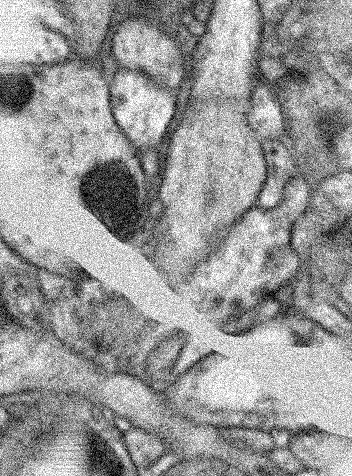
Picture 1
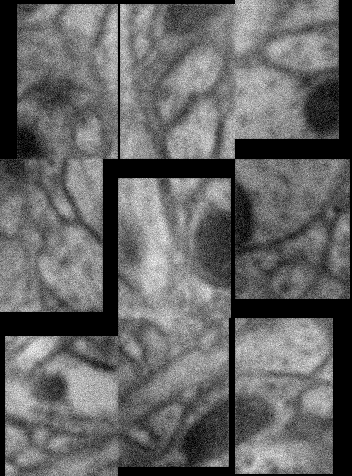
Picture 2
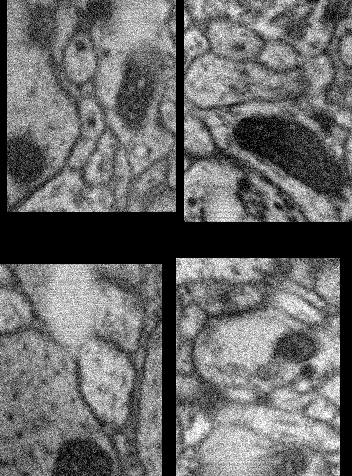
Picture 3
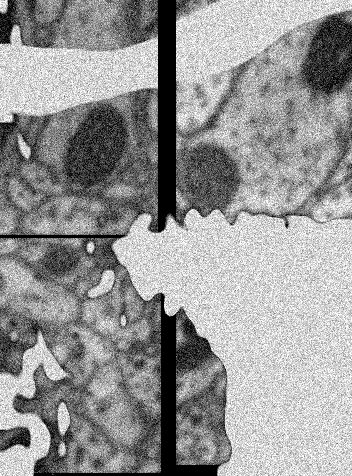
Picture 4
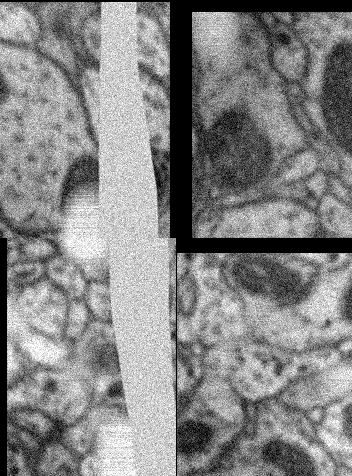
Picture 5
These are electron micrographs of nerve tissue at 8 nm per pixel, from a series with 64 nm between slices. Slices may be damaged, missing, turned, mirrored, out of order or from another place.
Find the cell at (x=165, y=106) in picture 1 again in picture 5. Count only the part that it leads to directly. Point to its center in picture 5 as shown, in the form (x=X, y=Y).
(x=156, y=122)

